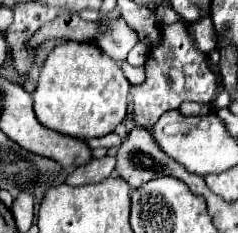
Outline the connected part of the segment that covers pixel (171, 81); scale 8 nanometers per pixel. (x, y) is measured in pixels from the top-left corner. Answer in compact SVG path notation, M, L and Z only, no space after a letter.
M185 21L161 27L161 33L163 33L161 43L151 47L145 63L147 67L145 83L131 87L129 101L135 109L135 121L141 127L153 127L163 113L177 109L183 101L197 101L209 105L217 95L217 75L209 67L207 57L193 47L193 41L185 31Z

